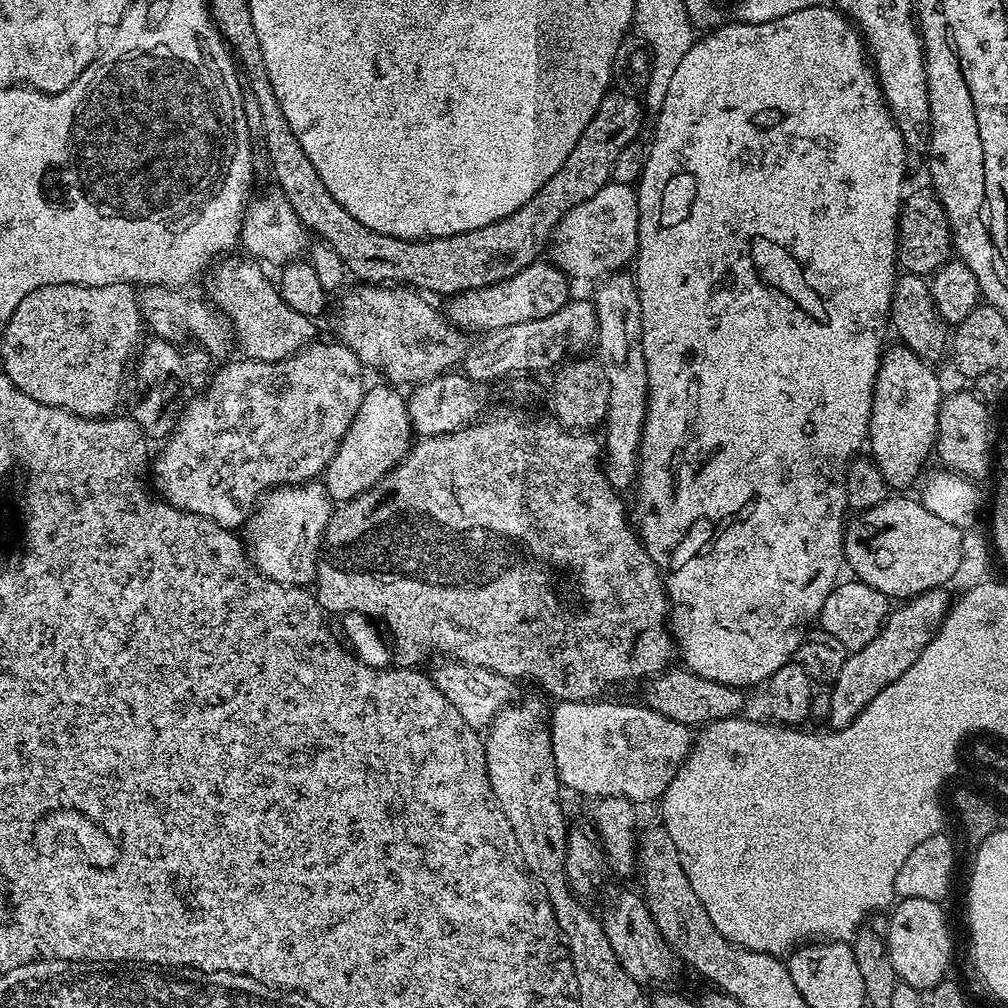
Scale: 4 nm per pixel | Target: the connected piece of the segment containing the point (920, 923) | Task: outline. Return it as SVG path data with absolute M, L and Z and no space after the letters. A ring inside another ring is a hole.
M926 898L900 900L891 909L892 921L886 924L888 953L897 977L903 983L921 990L935 988L949 975L948 963L952 960L952 936L948 933L948 920L944 917L942 909L940 904L930 902Z

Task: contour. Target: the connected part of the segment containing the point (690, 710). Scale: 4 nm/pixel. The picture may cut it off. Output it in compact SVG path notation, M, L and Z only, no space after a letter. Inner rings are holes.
M680 666L676 667L661 672L659 676L651 677L647 685L649 688L645 690L642 697L647 707L653 708L666 718L674 718L674 722L682 722L689 726L697 726L696 724L707 726L713 724L715 720L729 720L730 717L740 716L743 713L745 693L741 689L707 680L696 672L689 672Z

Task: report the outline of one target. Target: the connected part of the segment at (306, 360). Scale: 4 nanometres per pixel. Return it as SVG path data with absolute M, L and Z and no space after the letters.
M313 342L308 347L301 348L290 358L279 360L273 364L264 362L261 365L236 365L228 368L228 372L222 372L219 379L215 381L214 389L209 392L208 396L191 405L187 416L184 417L184 423L180 425L180 435L172 440L167 452L164 452L160 460L157 460L156 482L161 490L159 499L164 500L170 506L181 508L184 512L198 514L202 518L210 518L214 522L218 522L218 526L236 530L247 521L250 512L249 509L246 510L244 507L252 499L255 501L257 498L263 497L265 492L285 484L306 484L315 481L323 473L332 455L335 454L336 447L339 446L344 437L354 414L358 412L358 406L366 391L366 383L364 384L365 369L362 367L360 359L345 344L339 342L333 342L333 344L320 343Z

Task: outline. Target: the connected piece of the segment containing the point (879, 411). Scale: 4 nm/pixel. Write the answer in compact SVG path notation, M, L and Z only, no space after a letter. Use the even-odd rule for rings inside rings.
M893 344L893 348L892 345L885 347L884 355L880 357L880 369L876 371L866 448L872 451L870 458L878 466L889 489L896 490L908 488L912 483L915 485L925 471L928 456L930 460L933 455L942 391L939 378L932 373L931 363L904 344Z

